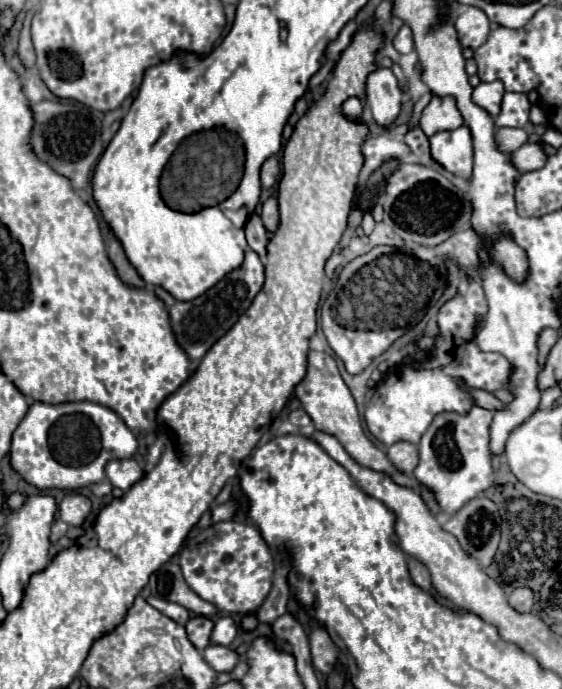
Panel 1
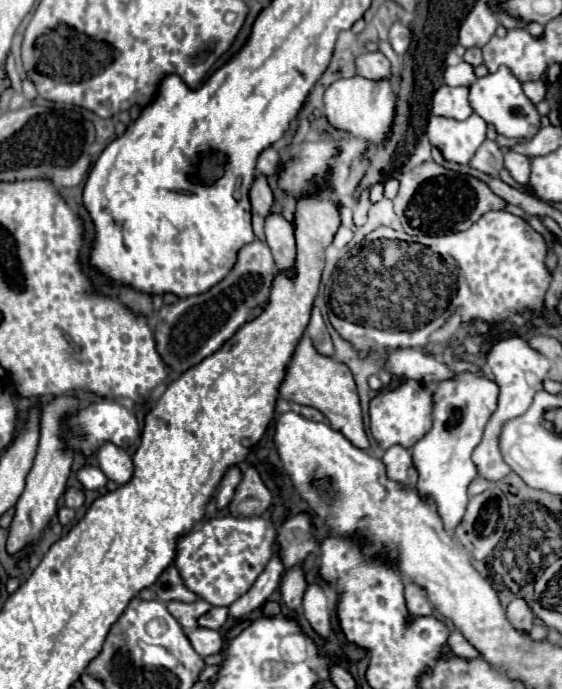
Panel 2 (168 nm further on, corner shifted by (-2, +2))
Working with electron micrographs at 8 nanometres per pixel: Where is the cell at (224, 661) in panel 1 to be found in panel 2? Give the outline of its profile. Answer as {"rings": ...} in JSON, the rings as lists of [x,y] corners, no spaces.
{"rings":[[[196,626],[194,630],[186,632],[192,648],[200,654],[200,656],[210,656],[210,654],[216,654],[222,650],[224,646],[224,640],[222,636],[216,632],[216,630],[210,630],[210,628],[200,628]]]}

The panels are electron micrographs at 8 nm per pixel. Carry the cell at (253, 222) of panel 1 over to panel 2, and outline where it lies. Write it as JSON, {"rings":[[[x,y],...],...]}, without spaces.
{"rings":[[[258,174],[256,180],[252,182],[252,188],[250,188],[250,204],[252,204],[252,226],[254,226],[254,234],[264,240],[264,220],[266,216],[270,214],[270,206],[274,202],[274,196],[272,196],[272,190],[268,186],[268,180],[266,176]]]}

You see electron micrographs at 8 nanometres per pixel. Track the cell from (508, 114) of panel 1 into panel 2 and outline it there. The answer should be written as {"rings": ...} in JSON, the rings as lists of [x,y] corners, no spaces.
{"rings":[[[542,80],[526,82],[526,84],[524,84],[524,92],[526,92],[526,96],[528,96],[534,104],[538,104],[538,102],[542,102],[544,96],[546,96],[546,84],[544,84]]]}

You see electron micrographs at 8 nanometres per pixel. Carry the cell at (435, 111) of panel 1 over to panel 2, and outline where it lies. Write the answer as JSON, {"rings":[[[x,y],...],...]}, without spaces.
{"rings":[[[440,86],[432,100],[432,114],[446,116],[454,120],[466,120],[472,114],[472,108],[468,104],[468,88],[466,86]]]}

